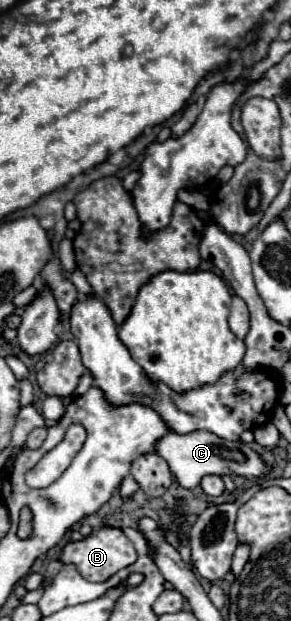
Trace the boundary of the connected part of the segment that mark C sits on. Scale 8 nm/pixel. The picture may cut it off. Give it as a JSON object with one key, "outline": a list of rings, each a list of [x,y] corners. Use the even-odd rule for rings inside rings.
{"outline":[[[169,431],[167,435],[163,435],[157,441],[155,453],[161,455],[169,463],[177,483],[183,489],[197,487],[201,477],[205,477],[205,475],[225,475],[227,473],[227,475],[241,475],[245,479],[259,479],[259,475],[267,473],[267,465],[259,459],[259,455],[249,445],[245,445],[241,441],[225,441],[209,431],[191,431],[187,435]]]}

